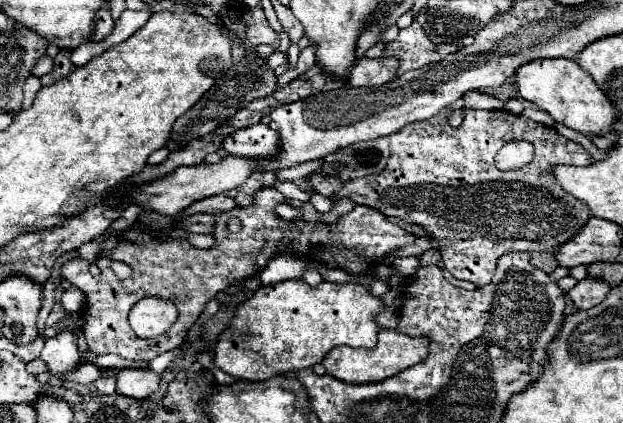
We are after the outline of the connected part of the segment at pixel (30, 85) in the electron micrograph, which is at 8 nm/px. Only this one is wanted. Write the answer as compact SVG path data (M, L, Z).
M30 76L26 82L24 82L24 102L22 102L22 108L30 108L32 106L32 100L34 100L34 94L42 88L40 80L36 76Z

